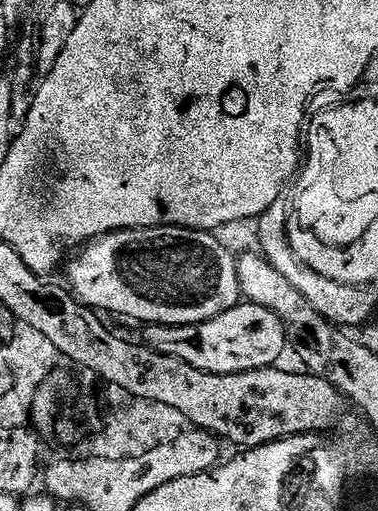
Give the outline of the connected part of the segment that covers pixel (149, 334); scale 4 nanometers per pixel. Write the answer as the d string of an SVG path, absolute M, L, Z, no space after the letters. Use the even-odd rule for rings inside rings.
M247 301L237 303L234 309L222 313L205 323L191 323L181 327L166 327L163 325L148 325L143 328L143 342L161 355L171 355L181 359L183 363L194 365L194 369L209 371L215 375L233 375L243 371L257 371L263 367L271 367L279 364L280 354L284 346L289 346L290 340L287 331L284 330L284 323L270 309L262 305L254 305Z

